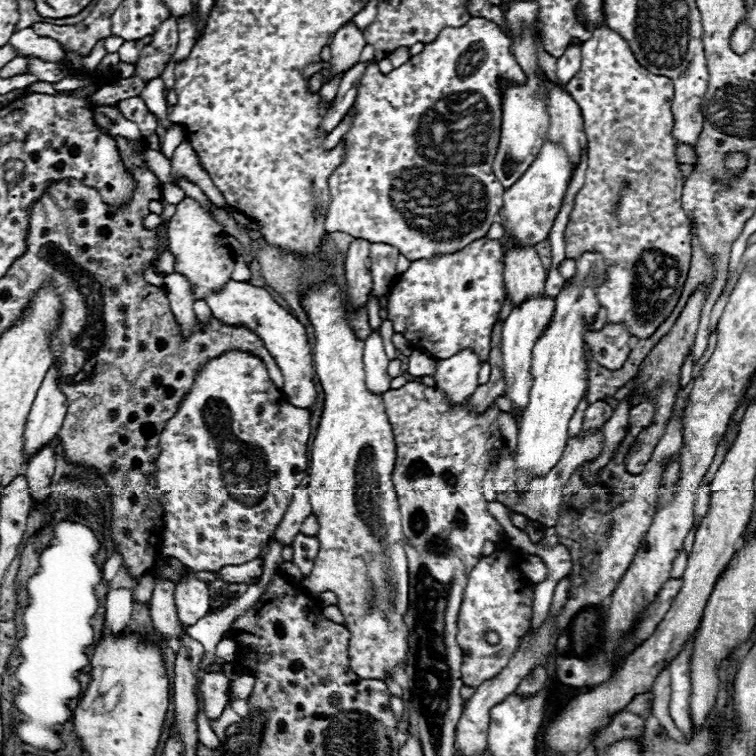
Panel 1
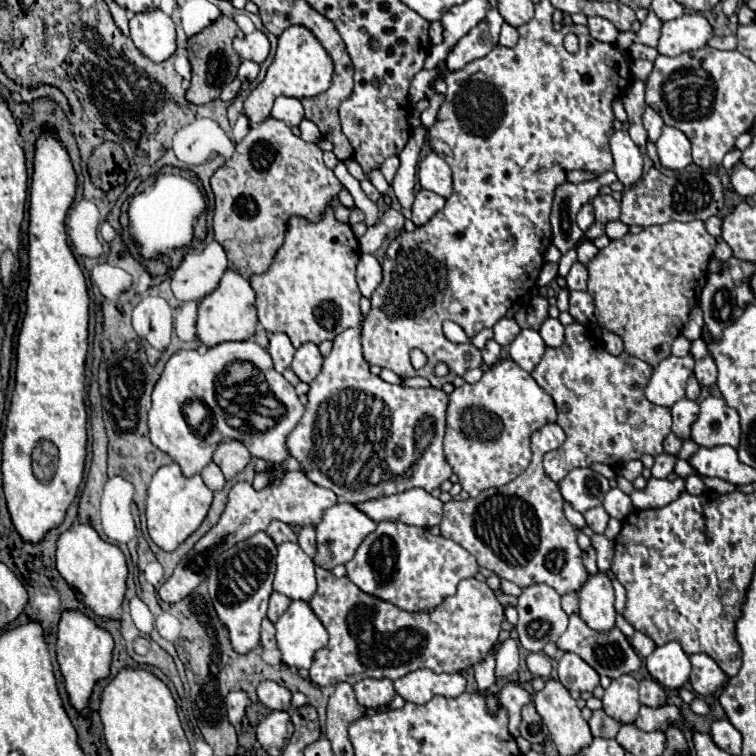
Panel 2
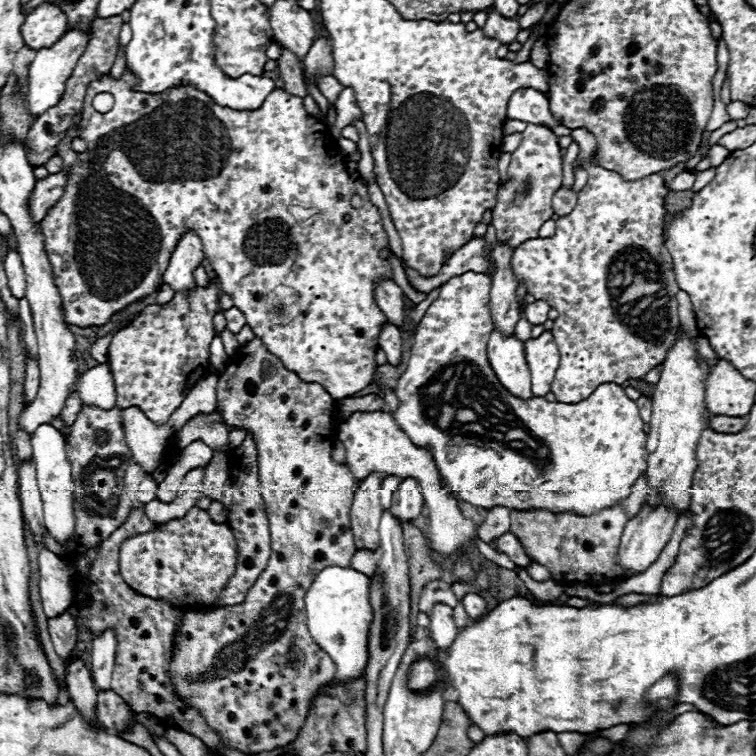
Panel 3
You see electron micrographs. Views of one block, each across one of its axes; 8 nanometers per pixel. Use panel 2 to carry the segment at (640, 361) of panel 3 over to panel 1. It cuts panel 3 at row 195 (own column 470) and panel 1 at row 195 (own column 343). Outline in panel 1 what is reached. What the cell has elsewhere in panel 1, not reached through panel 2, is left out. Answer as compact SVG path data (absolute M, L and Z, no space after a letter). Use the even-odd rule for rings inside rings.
M584 24L584 28L588 32L592 32L592 38L586 40L582 44L582 66L578 70L578 74L566 84L568 92L572 94L572 98L578 102L582 114L584 114L584 132L586 132L586 138L588 138L588 170L586 170L586 182L582 186L582 190L578 192L576 196L576 202L574 202L574 210L570 214L570 222L566 226L566 258L574 258L586 250L598 250L602 256L604 256L604 264L606 264L606 280L602 282L602 286L598 288L598 302L600 306L604 306L608 310L608 322L620 322L628 328L628 332L636 338L648 338L656 326L672 312L672 308L676 306L678 298L680 298L680 292L682 292L682 286L686 282L686 274L688 274L688 268L690 268L690 256L692 256L692 246L690 246L690 240L692 240L692 222L690 218L686 216L684 208L682 208L682 188L684 188L684 174L680 170L680 164L676 160L676 146L678 142L674 140L672 136L672 126L674 126L674 114L672 114L672 80L666 78L666 76L656 76L652 72L648 72L646 68L642 68L630 46L626 44L626 40L606 28L606 26L600 26L600 28L592 28L590 24Z

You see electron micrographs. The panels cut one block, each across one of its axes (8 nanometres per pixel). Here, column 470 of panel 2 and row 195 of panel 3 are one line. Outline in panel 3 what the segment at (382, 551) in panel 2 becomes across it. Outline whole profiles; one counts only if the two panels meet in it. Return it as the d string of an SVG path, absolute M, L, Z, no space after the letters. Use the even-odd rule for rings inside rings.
M562 186L562 188L554 194L552 204L554 204L554 210L556 210L558 216L566 216L566 214L570 214L570 212L574 210L574 206L576 206L576 192Z

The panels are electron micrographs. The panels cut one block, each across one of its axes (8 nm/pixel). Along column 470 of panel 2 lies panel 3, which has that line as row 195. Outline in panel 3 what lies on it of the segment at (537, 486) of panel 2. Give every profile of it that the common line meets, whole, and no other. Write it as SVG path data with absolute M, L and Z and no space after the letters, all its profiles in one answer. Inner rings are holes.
M528 124L522 132L518 148L512 152L508 166L508 180L500 184L498 202L492 210L492 224L500 242L506 242L516 250L522 242L536 238L540 226L554 216L552 196L562 186L562 154L558 146L558 136L540 124Z

